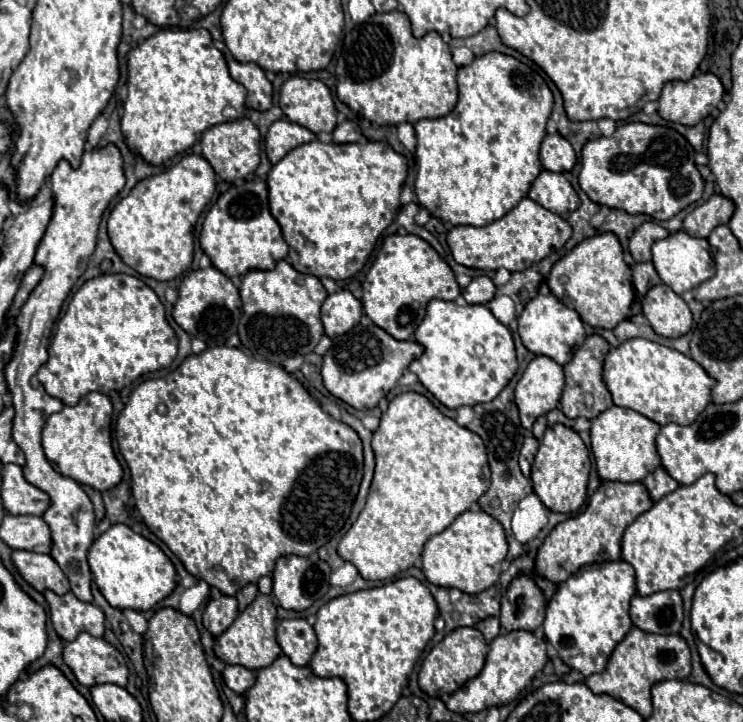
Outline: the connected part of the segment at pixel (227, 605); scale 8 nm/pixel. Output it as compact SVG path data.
M222 595L218 599L210 599L208 601L202 623L214 637L218 637L220 633L224 633L232 625L236 615L238 615L236 599Z

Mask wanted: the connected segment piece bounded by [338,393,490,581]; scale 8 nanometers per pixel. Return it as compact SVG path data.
M402 393L390 401L388 411L382 415L380 427L372 437L372 449L376 471L368 501L356 523L338 543L338 555L352 563L364 579L386 581L412 567L432 535L442 533L458 515L472 509L490 487L490 467L482 439L470 429L444 417L424 395L418 393Z

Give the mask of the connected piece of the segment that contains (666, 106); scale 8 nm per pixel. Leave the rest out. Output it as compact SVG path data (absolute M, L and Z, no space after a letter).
M700 73L690 81L670 81L658 99L658 115L664 121L694 127L716 109L722 95L724 87L712 73Z

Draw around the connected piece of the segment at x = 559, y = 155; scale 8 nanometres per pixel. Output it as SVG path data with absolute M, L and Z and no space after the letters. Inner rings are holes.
M546 135L540 147L540 163L546 171L564 173L574 167L576 153L562 135Z

